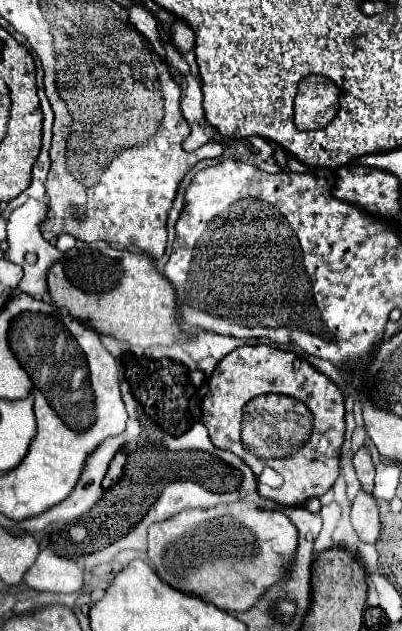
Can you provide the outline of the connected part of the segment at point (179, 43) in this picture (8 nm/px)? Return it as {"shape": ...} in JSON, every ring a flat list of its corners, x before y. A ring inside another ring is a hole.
{"shape":[[176,19,174,23,172,23,172,43,174,43,174,47,180,51,180,53,184,53,184,51,190,51,192,47,194,47,194,31,188,27,188,23,186,21,182,21,182,19]]}

